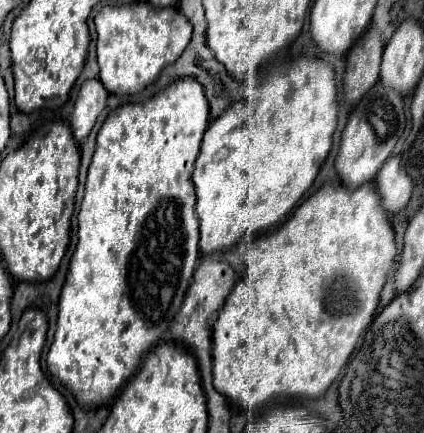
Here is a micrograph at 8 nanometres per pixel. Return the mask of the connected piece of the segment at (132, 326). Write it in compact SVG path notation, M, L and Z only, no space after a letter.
M186 76L182 80L174 80L172 84L168 84L164 88L164 92L154 94L146 102L132 102L132 104L124 104L124 106L116 108L106 118L106 122L102 124L102 128L98 132L96 152L94 152L92 164L88 168L84 200L82 200L80 214L78 214L78 246L76 246L76 252L70 260L70 272L66 276L66 284L60 294L58 328L56 328L54 342L52 342L48 356L46 356L46 364L48 364L50 374L56 376L58 380L62 380L74 392L74 396L78 398L78 402L82 406L100 406L100 404L110 402L120 392L120 388L134 376L134 372L138 370L146 352L162 340L164 332L168 330L168 324L172 322L178 308L182 306L182 300L184 300L186 288L190 284L196 260L200 256L198 218L194 214L196 190L194 190L194 182L192 182L192 170L194 170L194 162L200 152L200 140L202 140L206 126L208 126L208 104L206 104L204 88L202 88L202 84L198 84L198 80L194 80L192 76Z

